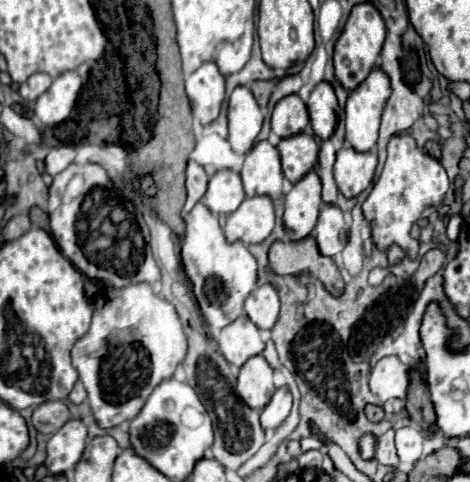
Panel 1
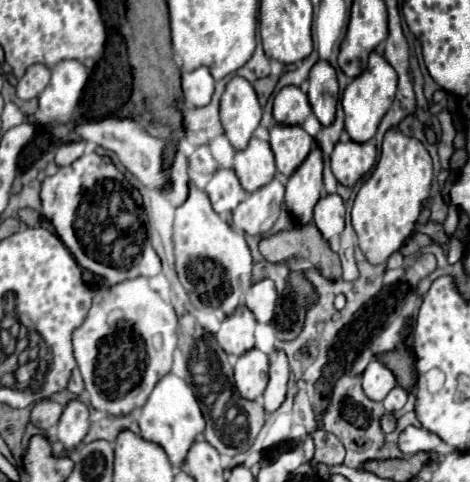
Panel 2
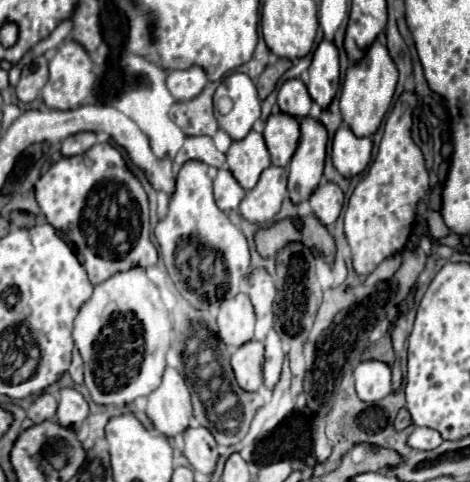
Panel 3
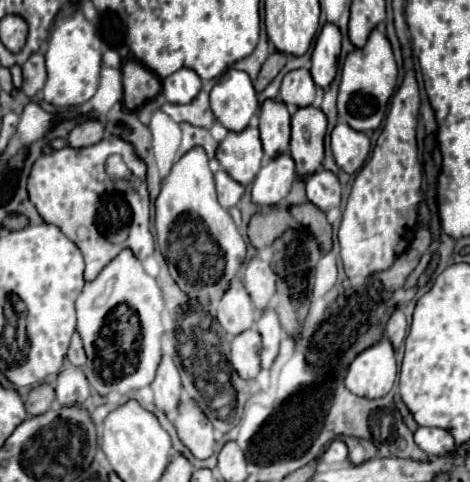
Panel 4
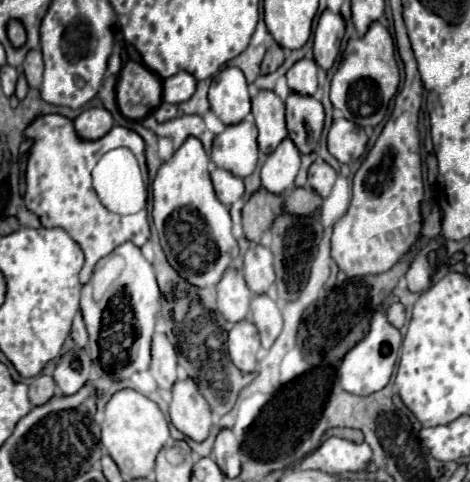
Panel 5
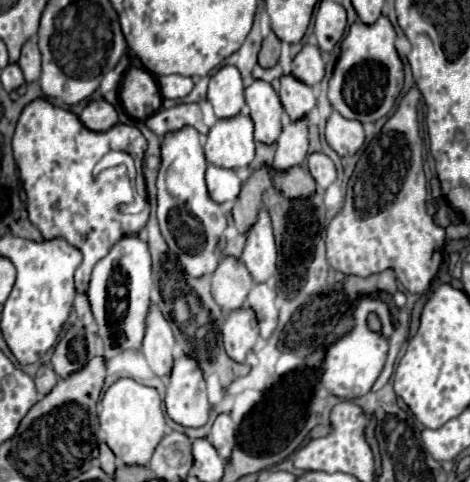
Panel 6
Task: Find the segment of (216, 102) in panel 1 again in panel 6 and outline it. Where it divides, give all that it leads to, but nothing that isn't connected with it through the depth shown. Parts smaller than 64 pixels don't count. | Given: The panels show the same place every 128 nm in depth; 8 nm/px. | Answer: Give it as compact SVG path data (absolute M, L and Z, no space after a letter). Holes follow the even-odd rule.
M172 74L172 76L160 76L156 80L158 80L160 92L164 98L184 98L194 88L192 78L188 78L188 76Z

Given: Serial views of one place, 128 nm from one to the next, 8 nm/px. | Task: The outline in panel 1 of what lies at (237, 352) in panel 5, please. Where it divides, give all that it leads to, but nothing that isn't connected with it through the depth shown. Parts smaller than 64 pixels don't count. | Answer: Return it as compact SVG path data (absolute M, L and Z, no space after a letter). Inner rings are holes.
M262 354L248 358L240 366L236 390L250 408L262 410L264 404L268 404L276 386L272 380L272 368Z

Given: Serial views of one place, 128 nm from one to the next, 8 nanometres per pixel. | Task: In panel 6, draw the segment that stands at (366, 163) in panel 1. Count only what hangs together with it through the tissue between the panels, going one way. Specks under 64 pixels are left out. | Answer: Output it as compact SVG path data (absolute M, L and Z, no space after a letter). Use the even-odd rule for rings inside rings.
M332 112L326 124L328 144L344 158L352 156L364 144L364 130L358 120L348 120L338 112Z

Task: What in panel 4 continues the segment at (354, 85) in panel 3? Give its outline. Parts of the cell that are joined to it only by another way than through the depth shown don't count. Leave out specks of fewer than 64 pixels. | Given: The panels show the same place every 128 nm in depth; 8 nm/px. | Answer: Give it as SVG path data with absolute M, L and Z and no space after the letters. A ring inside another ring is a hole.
M374 28L366 46L352 50L342 66L342 78L338 88L338 116L358 132L376 130L386 114L388 100L394 94L398 78L398 66L394 62L394 54L388 38Z

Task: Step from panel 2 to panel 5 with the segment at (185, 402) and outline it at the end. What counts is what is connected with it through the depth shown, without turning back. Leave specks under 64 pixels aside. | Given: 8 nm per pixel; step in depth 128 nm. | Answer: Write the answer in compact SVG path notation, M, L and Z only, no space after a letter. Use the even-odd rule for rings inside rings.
M156 332L152 336L152 364L150 372L156 384L164 390L170 390L172 384L178 380L176 376L176 350L166 338L166 334Z

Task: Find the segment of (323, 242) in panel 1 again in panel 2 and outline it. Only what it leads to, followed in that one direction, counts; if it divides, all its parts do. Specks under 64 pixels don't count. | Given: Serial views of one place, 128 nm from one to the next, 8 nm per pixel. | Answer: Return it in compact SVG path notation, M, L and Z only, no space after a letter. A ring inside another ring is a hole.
M326 194L318 200L314 208L312 222L320 228L322 236L328 240L334 234L340 234L344 230L344 200L338 194Z

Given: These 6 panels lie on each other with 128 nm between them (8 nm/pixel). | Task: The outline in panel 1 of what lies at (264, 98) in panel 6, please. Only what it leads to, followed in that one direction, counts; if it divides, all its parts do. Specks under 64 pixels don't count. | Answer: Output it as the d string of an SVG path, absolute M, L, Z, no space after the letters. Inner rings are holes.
M300 132L294 136L282 138L278 142L278 152L282 162L282 172L294 184L316 166L318 144L310 134Z

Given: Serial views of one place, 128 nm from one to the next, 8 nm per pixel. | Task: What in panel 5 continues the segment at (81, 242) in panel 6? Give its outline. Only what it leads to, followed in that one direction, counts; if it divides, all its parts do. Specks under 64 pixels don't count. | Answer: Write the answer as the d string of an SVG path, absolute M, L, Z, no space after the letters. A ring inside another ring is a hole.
M42 114L26 126L24 138L32 140L30 156L26 164L24 204L32 214L40 218L44 228L64 228L72 236L72 240L78 242L78 246L82 248L86 256L84 268L80 270L82 284L90 280L94 264L100 258L108 256L108 252L112 252L116 246L124 242L134 242L136 246L146 244L146 240L150 238L146 212L138 212L132 216L118 216L118 214L108 212L96 198L96 192L92 188L92 178L90 178L90 172L100 160L100 156L118 146L130 148L134 156L138 158L142 172L146 172L142 136L138 136L130 128L114 126L100 140L84 140L76 134L70 118L60 116L60 114Z

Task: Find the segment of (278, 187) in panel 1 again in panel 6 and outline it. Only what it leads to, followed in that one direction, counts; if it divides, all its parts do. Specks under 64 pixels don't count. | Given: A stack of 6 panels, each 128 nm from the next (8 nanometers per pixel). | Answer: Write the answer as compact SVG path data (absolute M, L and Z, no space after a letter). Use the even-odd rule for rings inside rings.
M246 114L218 120L206 134L206 160L220 168L242 168L254 160L254 124Z

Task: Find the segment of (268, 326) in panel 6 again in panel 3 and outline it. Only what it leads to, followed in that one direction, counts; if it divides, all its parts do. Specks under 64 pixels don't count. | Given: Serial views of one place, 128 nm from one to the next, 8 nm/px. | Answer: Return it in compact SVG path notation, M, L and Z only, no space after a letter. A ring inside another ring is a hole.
M270 330L266 336L266 354L264 354L264 384L268 388L272 388L278 378L280 378L280 370L282 370L282 362L284 362L284 350L280 344L280 336Z

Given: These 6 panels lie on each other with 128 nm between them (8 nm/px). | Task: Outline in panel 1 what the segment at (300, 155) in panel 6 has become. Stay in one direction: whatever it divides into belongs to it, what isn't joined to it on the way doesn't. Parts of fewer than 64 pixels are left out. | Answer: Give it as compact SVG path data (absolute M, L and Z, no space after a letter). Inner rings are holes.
M252 196L252 198L246 198L238 210L234 210L230 216L228 216L228 222L224 226L224 234L228 238L228 242L244 242L244 244L258 244L262 240L266 240L270 236L274 228L274 204L272 204L272 198L270 196Z

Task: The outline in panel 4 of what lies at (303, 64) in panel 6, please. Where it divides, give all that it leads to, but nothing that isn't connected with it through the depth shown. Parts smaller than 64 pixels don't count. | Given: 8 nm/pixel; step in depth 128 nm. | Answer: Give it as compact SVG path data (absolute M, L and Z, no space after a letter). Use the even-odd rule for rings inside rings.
M298 68L284 76L280 88L280 96L284 104L304 108L314 102L314 94L316 94L316 84L308 68Z

